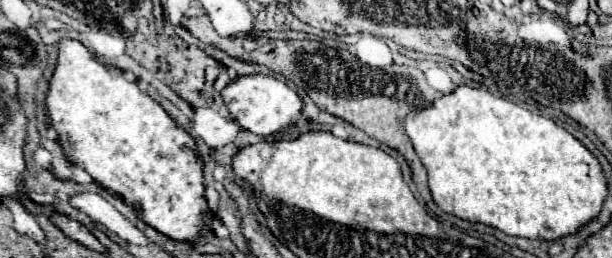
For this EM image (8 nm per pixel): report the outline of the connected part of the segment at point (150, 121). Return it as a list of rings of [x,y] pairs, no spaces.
[[[61,39],[57,43],[57,67],[49,79],[49,91],[45,97],[47,115],[51,119],[51,127],[57,131],[57,139],[63,147],[65,157],[83,167],[93,181],[101,187],[115,191],[129,203],[129,197],[137,199],[139,219],[157,229],[159,233],[177,239],[177,241],[193,241],[201,231],[209,231],[201,213],[209,211],[203,199],[203,161],[195,153],[195,141],[189,133],[181,131],[175,121],[165,113],[165,109],[153,101],[147,93],[143,93],[135,83],[123,77],[113,65],[97,61],[89,49],[75,39]]]

